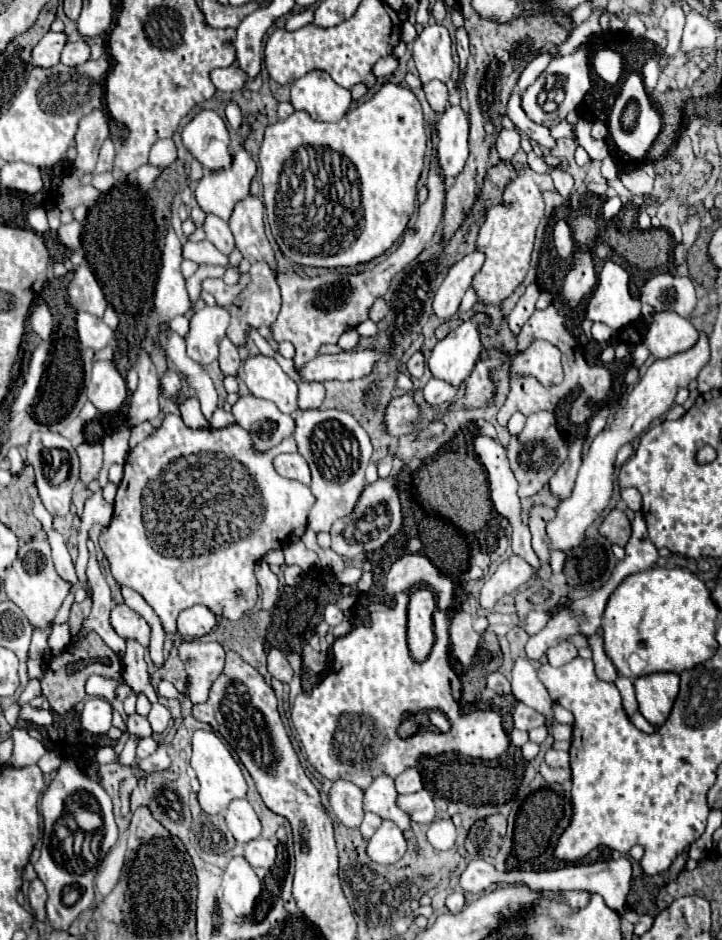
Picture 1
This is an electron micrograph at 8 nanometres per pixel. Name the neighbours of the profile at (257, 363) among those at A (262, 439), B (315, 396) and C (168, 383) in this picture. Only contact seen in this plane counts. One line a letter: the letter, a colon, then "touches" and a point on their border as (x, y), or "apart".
A: touches (270, 401)
B: touches (297, 395)
C: apart

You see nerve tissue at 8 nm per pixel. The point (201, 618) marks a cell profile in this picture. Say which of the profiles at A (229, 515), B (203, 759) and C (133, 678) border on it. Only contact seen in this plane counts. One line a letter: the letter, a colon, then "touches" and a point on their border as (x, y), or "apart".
A: touches (189, 607)
B: apart
C: apart

